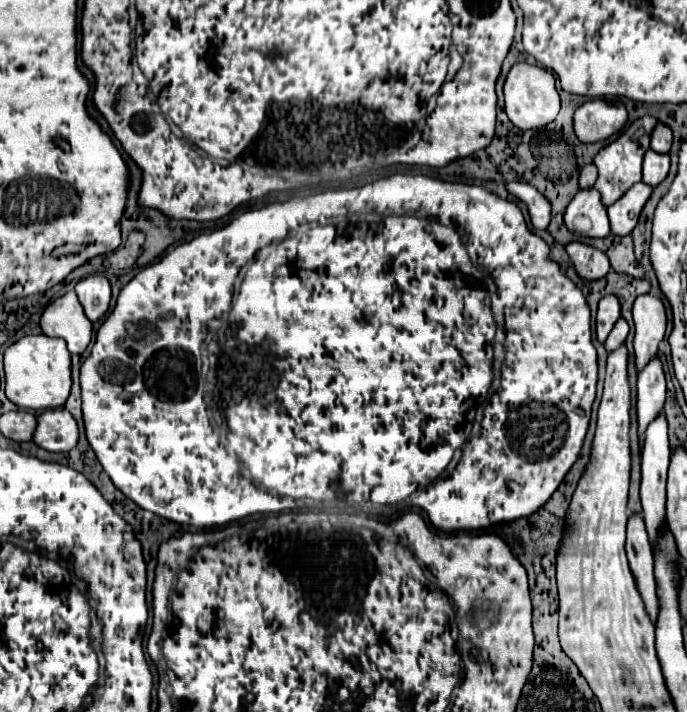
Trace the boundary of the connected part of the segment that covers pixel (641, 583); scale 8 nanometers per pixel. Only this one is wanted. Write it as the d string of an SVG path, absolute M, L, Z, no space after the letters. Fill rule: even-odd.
M631 515L627 523L627 559L629 559L629 569L635 577L635 585L639 587L639 595L643 597L645 611L651 619L651 623L657 621L659 615L659 597L657 597L657 583L653 575L653 549L647 539L645 523L643 517Z

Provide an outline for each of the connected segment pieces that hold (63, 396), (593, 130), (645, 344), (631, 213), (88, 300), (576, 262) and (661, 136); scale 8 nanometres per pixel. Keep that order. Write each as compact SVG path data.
M47 335L23 337L5 351L5 393L21 409L55 409L65 405L71 391L71 353L63 339Z
M595 99L575 111L575 135L583 143L595 143L619 133L627 123L627 109L621 101Z
M639 295L633 305L633 323L635 323L635 367L641 371L655 355L657 347L665 335L667 317L665 307L659 297Z
M637 183L635 187L631 187L631 191L627 191L627 195L623 195L623 199L615 201L607 209L613 235L625 237L625 235L629 235L633 231L633 227L637 225L637 219L641 215L641 209L647 203L651 191L653 189L649 185Z
M95 273L95 275L87 275L83 277L77 285L75 285L75 293L79 297L79 303L85 309L85 315L89 321L97 321L101 319L107 309L109 309L109 301L111 301L111 287L105 275Z
M577 241L569 243L565 249L567 249L569 259L581 279L589 279L589 281L603 279L611 269L607 255L599 249L593 249L593 247L577 243Z
M657 123L653 135L651 135L651 149L657 153L669 153L671 149L671 129L663 123Z

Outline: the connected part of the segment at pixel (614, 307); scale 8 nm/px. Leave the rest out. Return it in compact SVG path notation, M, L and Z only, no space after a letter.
M607 295L607 299L601 299L599 311L597 311L597 321L595 321L595 331L597 331L599 343L605 343L607 335L611 333L613 325L619 319L619 313L621 313L619 301L613 295Z

